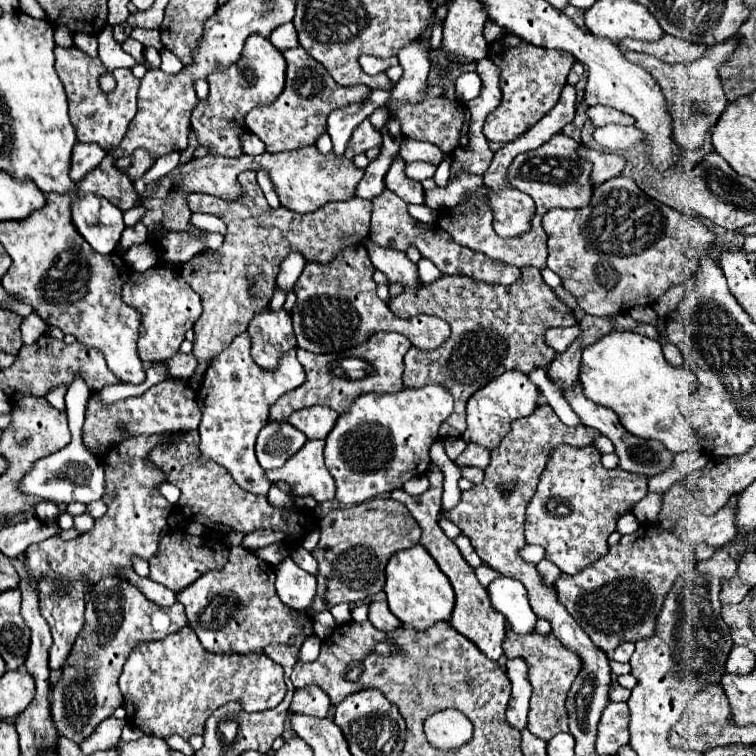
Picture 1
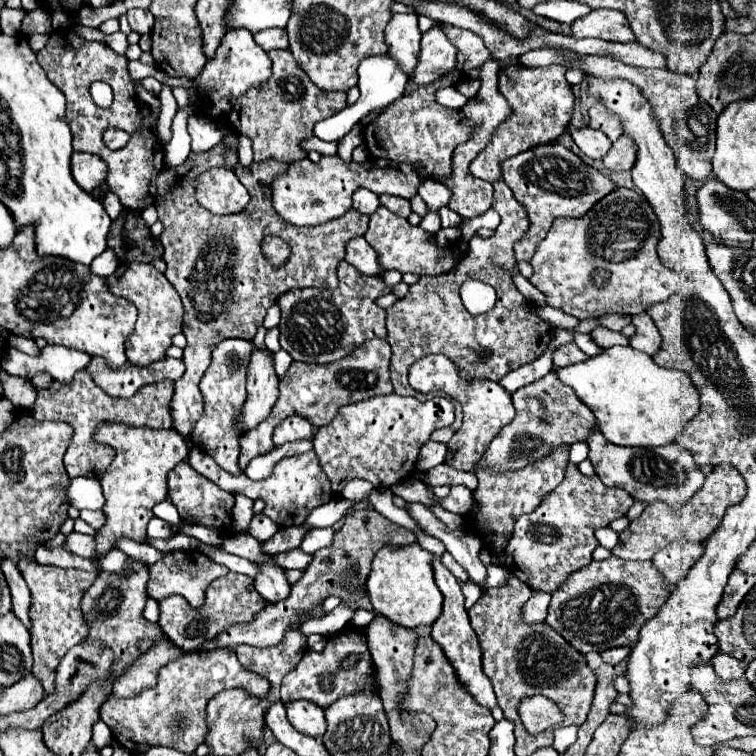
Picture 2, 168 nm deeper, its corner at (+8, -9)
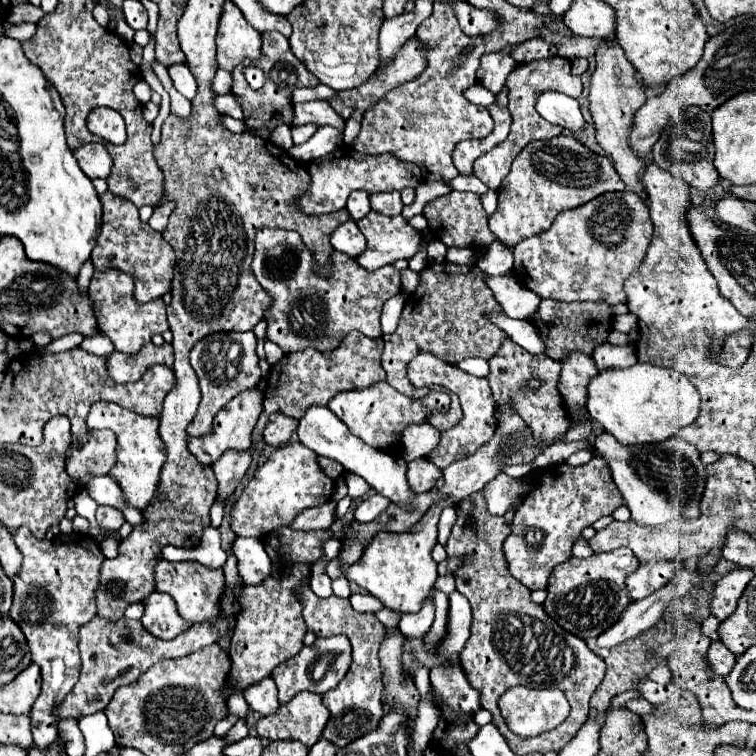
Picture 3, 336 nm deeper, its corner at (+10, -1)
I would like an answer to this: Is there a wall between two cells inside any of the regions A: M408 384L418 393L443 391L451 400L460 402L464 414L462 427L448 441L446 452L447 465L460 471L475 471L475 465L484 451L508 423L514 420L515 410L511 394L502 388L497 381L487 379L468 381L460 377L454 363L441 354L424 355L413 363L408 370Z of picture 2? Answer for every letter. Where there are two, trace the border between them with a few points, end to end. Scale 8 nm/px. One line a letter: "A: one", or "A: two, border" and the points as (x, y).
A: one

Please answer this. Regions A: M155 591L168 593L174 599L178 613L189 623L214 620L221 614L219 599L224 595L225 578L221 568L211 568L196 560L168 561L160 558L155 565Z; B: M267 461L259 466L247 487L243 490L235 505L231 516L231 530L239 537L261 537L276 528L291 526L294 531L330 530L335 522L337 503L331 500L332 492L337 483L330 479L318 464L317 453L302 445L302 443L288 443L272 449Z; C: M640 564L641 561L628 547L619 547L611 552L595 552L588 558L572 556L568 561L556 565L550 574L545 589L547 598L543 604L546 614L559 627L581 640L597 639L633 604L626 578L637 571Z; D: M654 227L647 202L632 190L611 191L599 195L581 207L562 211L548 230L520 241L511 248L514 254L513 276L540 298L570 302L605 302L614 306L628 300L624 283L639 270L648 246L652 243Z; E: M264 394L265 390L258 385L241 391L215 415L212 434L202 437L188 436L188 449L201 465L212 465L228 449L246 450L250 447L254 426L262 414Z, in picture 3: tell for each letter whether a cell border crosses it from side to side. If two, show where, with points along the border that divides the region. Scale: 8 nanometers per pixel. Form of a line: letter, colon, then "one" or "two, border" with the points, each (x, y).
A: one
B: two, border (330, 500), (318, 506), (304, 508), (289, 523), (290, 525)
C: one
D: one
E: one

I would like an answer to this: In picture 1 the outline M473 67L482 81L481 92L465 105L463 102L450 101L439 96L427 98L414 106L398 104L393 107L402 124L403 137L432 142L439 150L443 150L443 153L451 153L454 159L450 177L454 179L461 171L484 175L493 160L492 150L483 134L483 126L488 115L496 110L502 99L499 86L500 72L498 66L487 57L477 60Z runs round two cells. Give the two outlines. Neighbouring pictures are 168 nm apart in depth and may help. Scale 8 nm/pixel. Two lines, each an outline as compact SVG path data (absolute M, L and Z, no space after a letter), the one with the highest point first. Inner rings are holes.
M484 57L480 60L477 60L473 65L475 71L480 77L481 92L480 94L470 100L470 102L465 104L464 110L464 122L462 131L460 134L458 146L455 147L455 150L451 152L453 162L451 165L451 178L456 178L461 171L467 171L467 173L481 174L486 173L486 169L490 167L490 163L493 160L492 150L488 147L487 139L483 134L483 126L485 124L486 118L492 111L496 110L496 107L500 105L502 94L499 86L499 68L491 62L490 59Z
M430 97L414 106L395 105L395 115L402 124L402 135L406 138L432 142L443 153L451 153L458 146L464 122L465 105L460 101L450 101L446 97Z

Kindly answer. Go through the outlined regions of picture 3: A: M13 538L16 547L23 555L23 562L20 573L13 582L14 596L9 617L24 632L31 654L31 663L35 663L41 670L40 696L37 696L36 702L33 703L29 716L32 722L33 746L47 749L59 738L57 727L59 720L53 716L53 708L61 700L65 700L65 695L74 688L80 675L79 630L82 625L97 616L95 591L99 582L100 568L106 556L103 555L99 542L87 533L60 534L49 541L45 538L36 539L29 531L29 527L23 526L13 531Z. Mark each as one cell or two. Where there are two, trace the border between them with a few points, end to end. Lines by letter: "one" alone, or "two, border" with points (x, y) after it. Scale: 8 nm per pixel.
A: one

